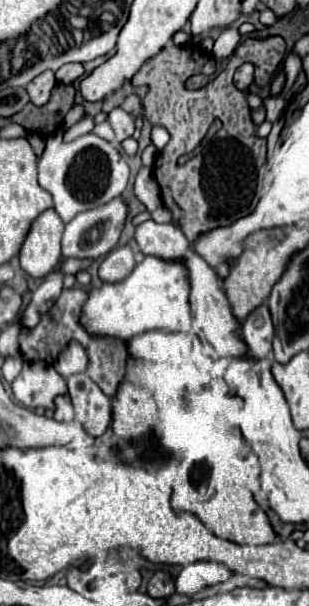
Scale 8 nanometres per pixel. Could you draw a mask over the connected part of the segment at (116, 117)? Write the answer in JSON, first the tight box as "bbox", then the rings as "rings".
{"bbox":[107,106,135,142],"rings":[[[119,106],[119,108],[113,108],[109,114],[107,114],[107,122],[111,124],[111,128],[115,130],[117,134],[117,142],[133,136],[133,130],[135,130],[135,124],[133,124],[133,118]]]}

